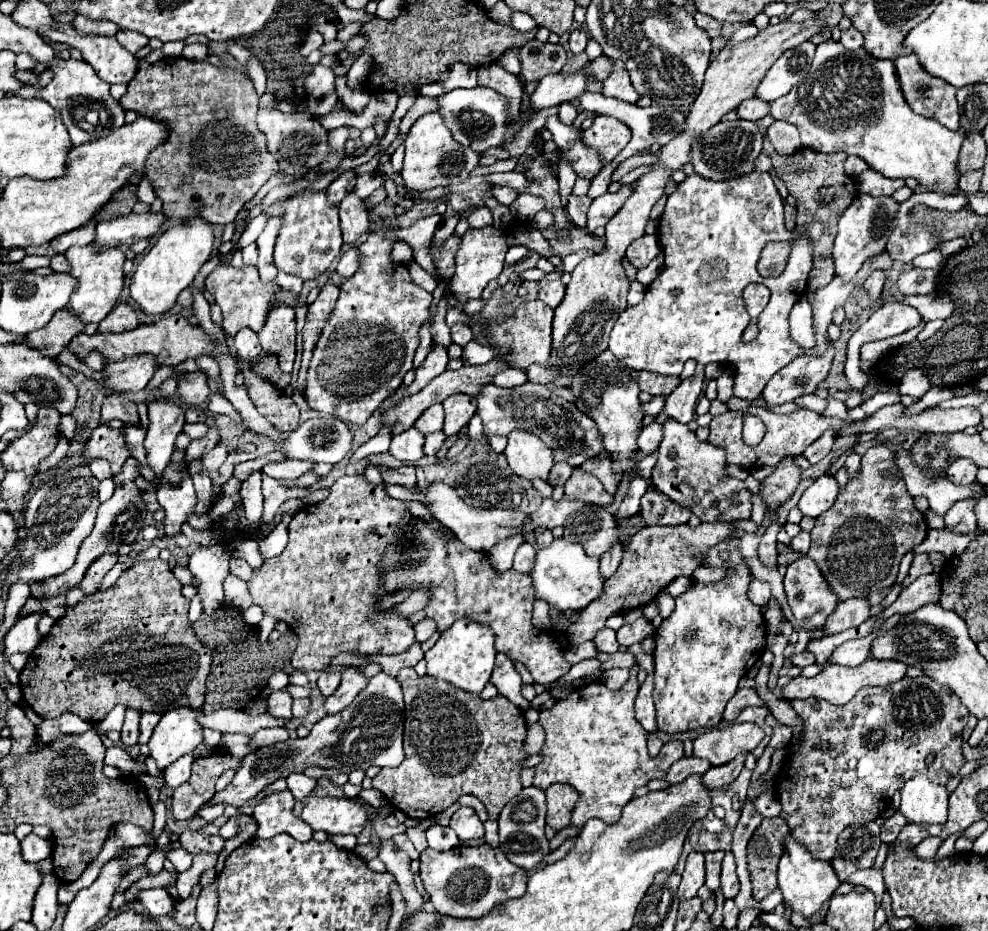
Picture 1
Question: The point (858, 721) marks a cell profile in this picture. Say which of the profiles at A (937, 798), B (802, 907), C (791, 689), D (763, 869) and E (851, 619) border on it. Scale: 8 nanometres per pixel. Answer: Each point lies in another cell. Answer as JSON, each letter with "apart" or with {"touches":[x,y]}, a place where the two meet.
{"A":{"touches":[926,777]},"B":{"touches":[807,849]},"C":{"touches":[851,699]},"D":{"touches":[786,823]},"E":"apart"}

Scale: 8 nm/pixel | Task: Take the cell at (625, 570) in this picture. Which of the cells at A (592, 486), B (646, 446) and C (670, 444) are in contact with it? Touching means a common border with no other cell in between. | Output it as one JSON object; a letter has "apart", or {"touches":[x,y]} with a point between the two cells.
{"A":"apart","B":"apart","C":{"touches":[716,521]}}

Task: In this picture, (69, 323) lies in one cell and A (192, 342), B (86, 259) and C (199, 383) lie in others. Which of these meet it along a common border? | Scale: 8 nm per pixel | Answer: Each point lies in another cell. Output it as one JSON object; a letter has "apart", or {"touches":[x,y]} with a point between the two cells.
{"A":{"touches":[73,337]},"B":{"touches":[75,317]},"C":"apart"}

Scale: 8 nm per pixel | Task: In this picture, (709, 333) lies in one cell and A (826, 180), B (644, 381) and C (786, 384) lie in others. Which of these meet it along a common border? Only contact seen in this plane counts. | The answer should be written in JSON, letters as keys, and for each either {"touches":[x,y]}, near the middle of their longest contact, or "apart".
{"A":{"touches":[811,259]},"B":{"touches":[658,373]},"C":{"touches":[778,371]}}

